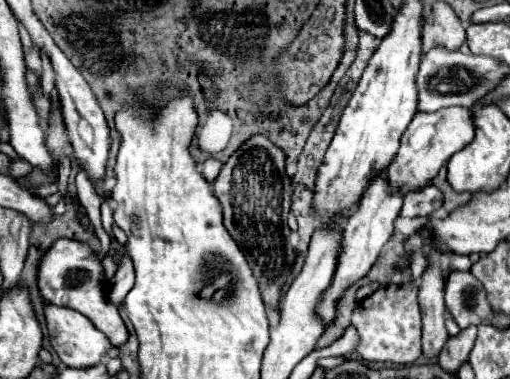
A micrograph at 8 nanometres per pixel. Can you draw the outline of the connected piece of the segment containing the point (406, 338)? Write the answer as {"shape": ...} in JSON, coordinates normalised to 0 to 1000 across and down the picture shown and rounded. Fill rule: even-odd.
{"shape":[[[761,747],[702,799],[690,826],[690,858],[706,879],[698,926],[714,953],[812,958],[827,937],[827,852],[816,773],[816,747]]]}

